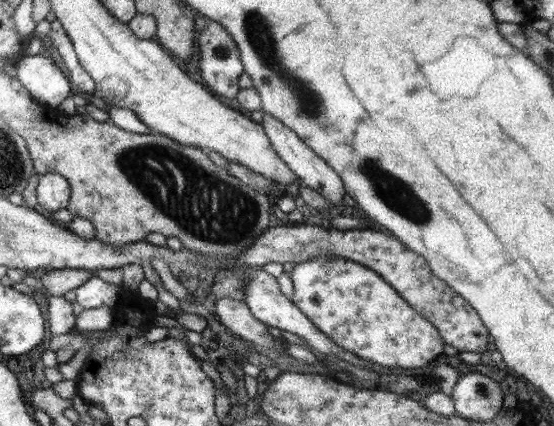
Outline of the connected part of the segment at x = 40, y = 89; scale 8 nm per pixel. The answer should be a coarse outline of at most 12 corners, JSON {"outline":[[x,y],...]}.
{"outline":[[25,55],[16,79],[35,101],[57,109],[71,83],[51,58]]}

